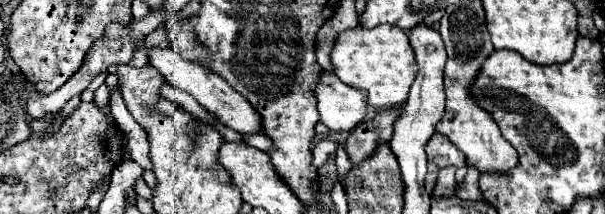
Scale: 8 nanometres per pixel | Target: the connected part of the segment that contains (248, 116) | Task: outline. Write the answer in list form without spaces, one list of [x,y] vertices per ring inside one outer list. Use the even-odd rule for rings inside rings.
[[[153,46],[147,50],[147,58],[149,58],[149,64],[159,70],[173,86],[189,92],[193,98],[199,100],[201,106],[205,106],[209,112],[217,114],[221,118],[221,122],[241,134],[245,132],[251,132],[251,134],[257,134],[261,130],[261,120],[259,120],[259,114],[253,110],[253,106],[249,106],[249,102],[237,94],[221,76],[213,74],[211,70],[207,70],[205,66],[197,64],[197,62],[191,62],[187,58],[181,56],[181,52],[173,50],[173,48],[161,48],[161,46]]]

